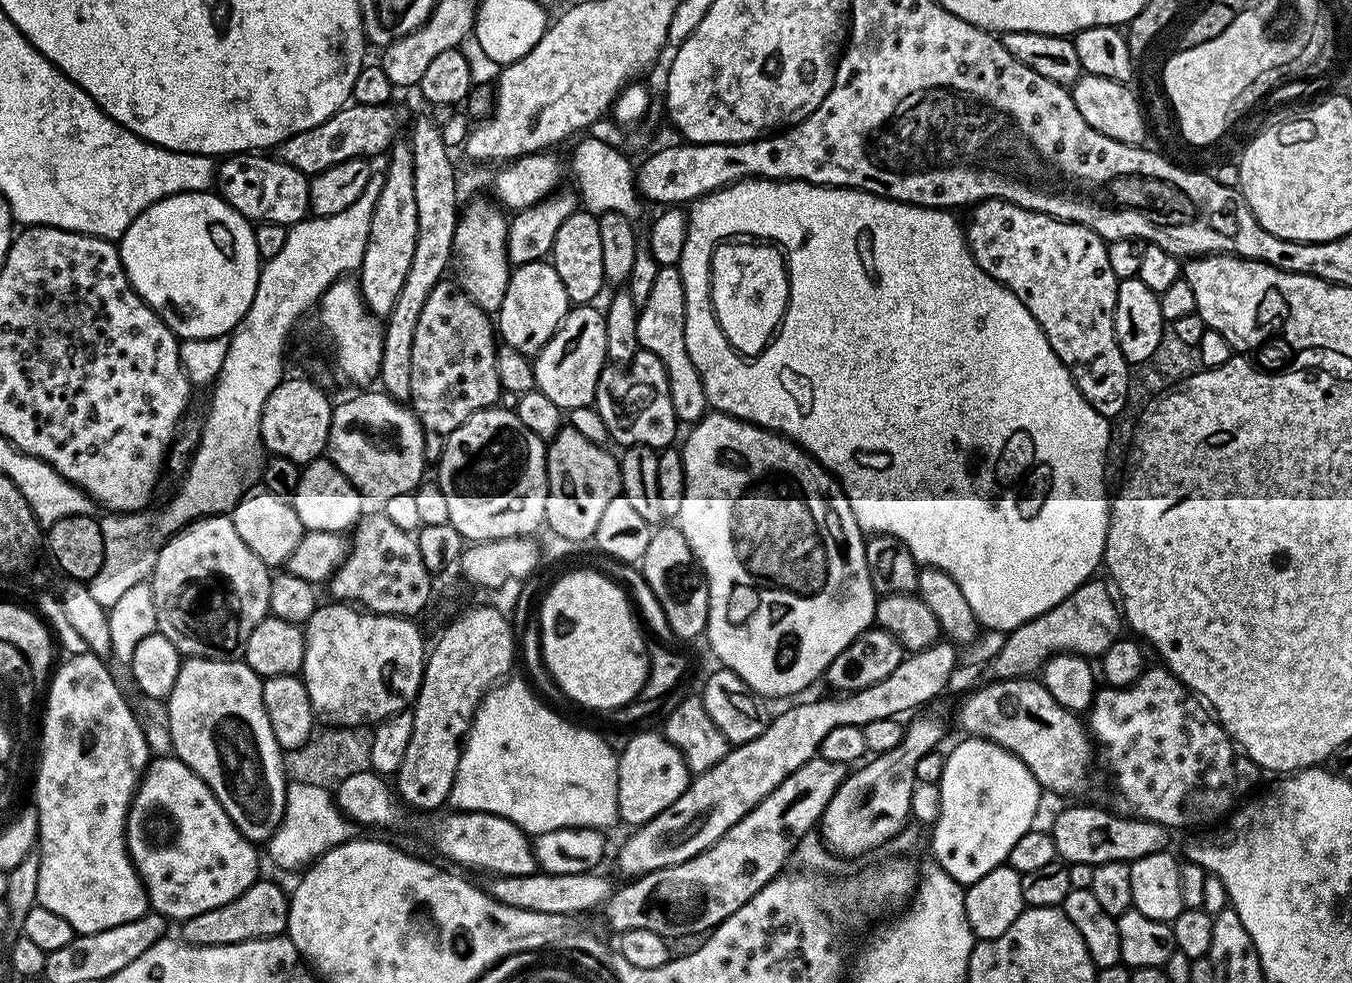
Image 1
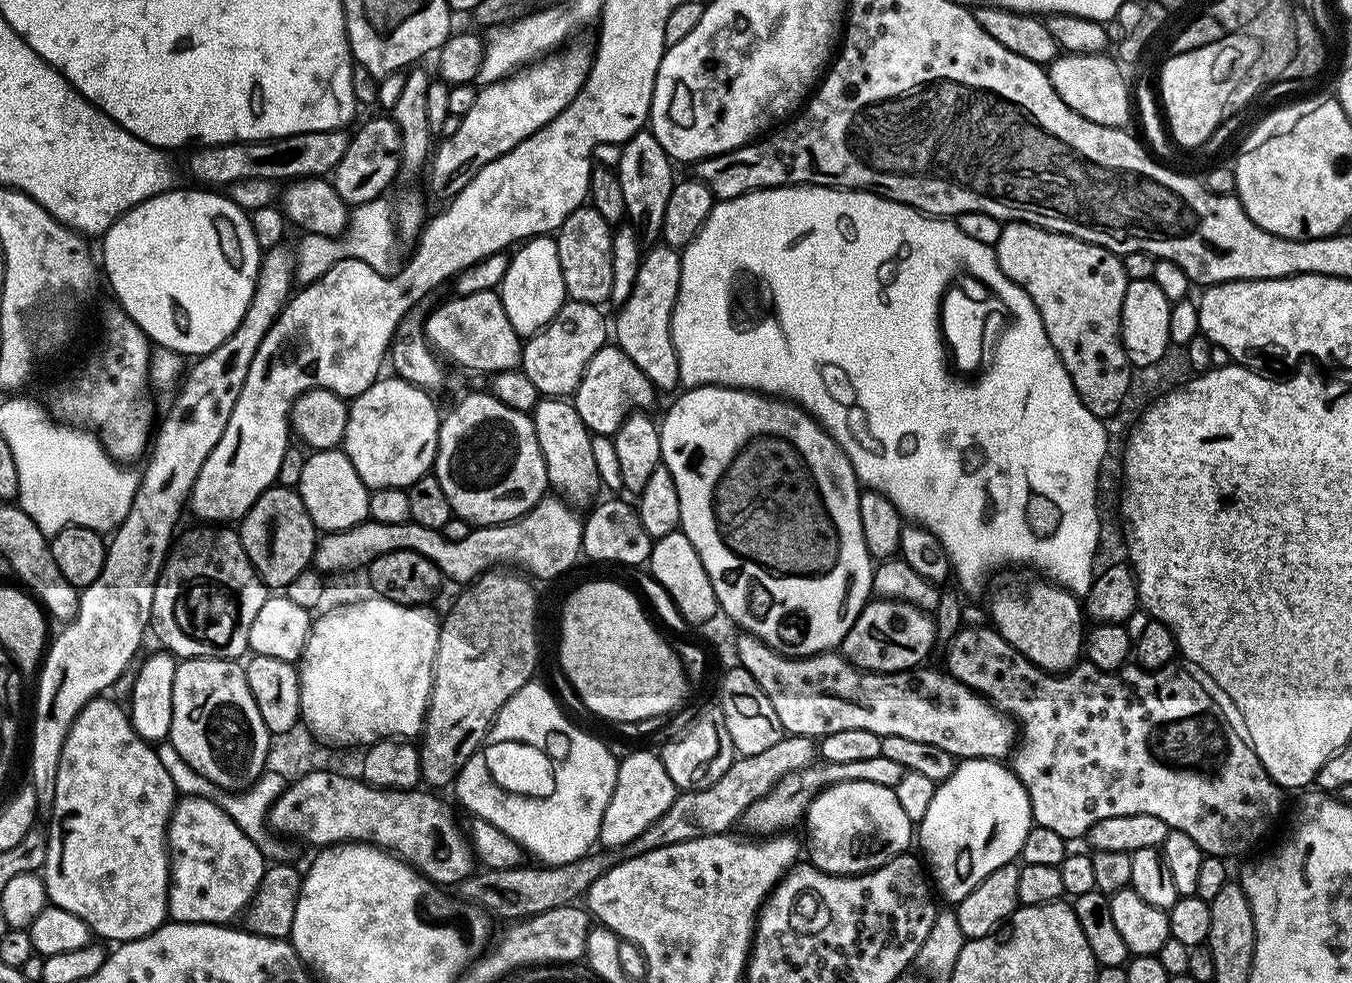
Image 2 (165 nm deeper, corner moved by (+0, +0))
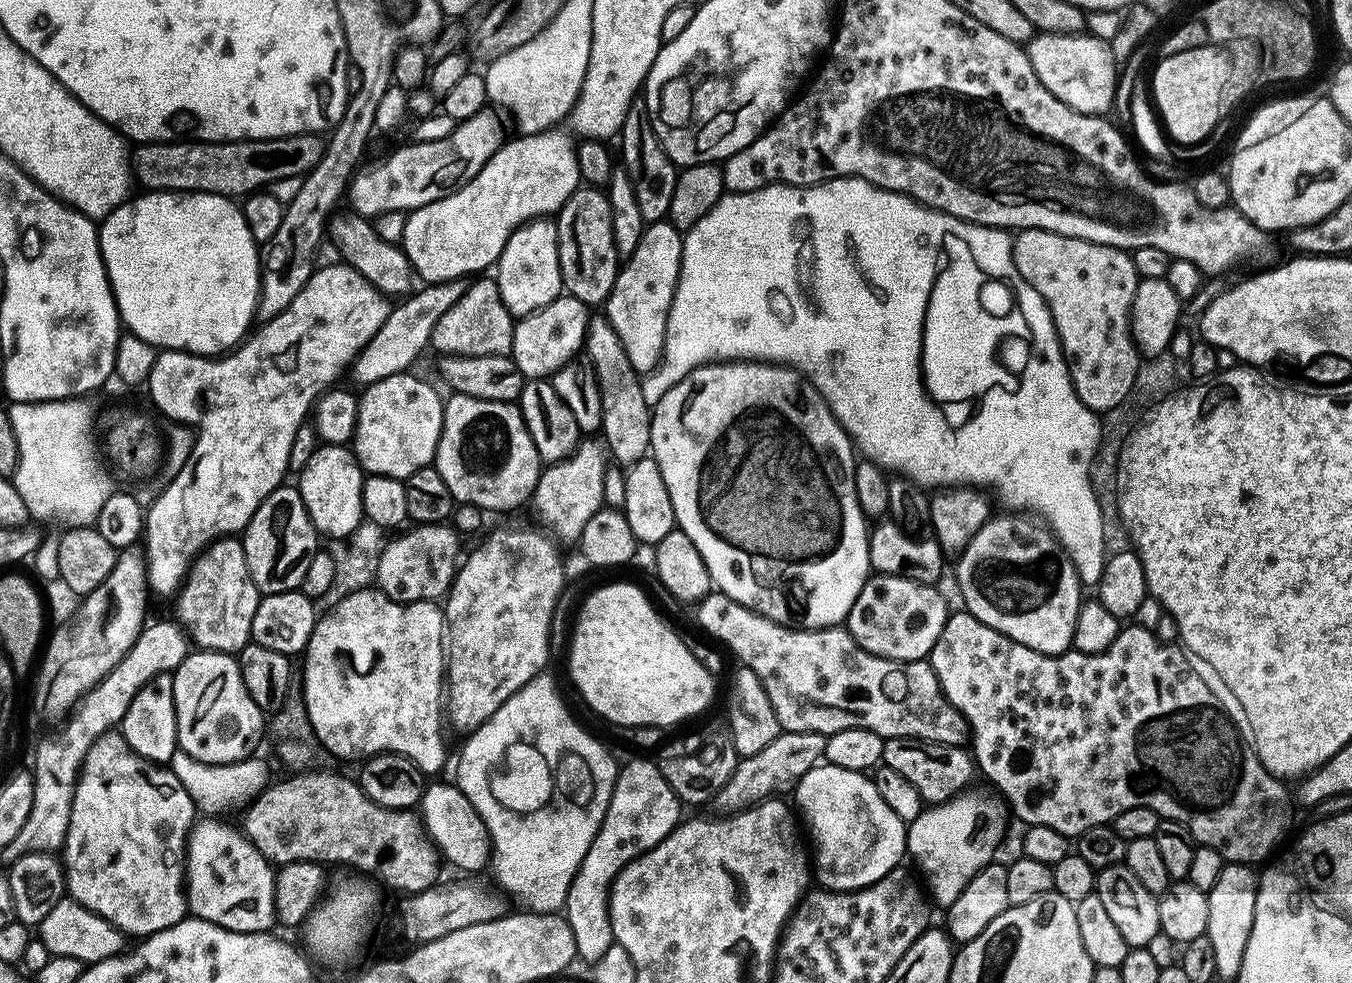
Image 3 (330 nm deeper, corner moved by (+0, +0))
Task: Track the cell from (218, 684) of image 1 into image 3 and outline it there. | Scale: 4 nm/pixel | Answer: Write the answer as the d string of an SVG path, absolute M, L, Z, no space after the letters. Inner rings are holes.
M192 650L178 665L172 676L172 697L176 707L176 742L178 748L196 760L206 764L228 765L248 760L252 747L260 740L260 731L265 731L266 716L250 698L242 682L240 665L235 655L211 650Z

